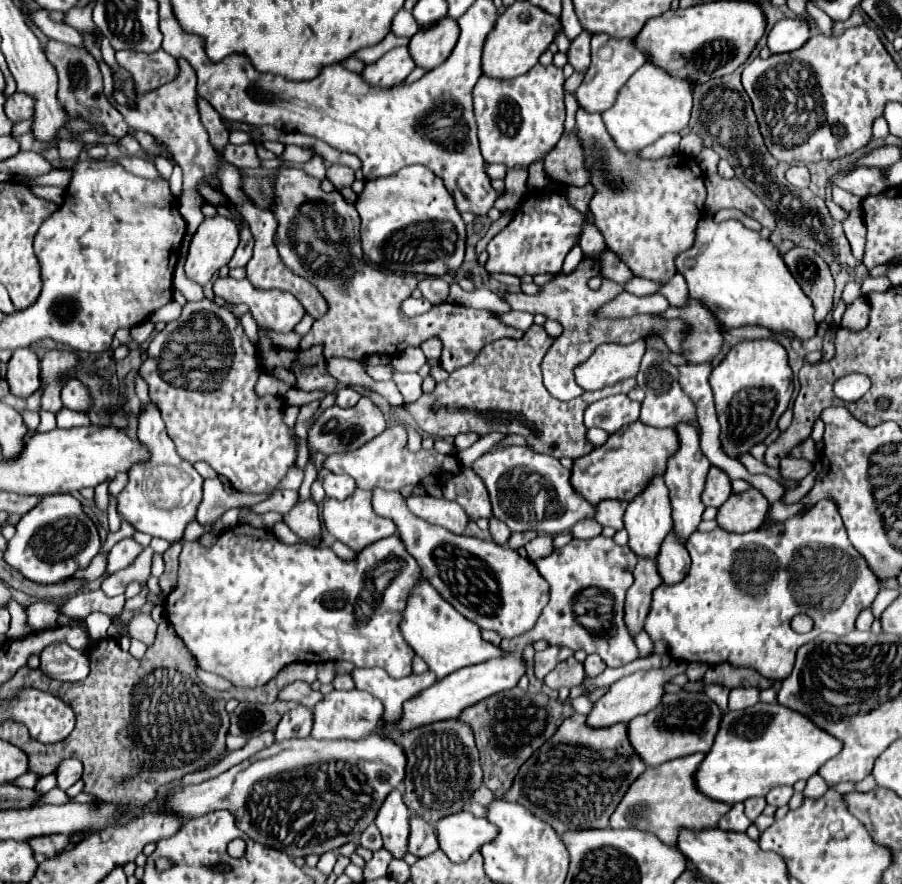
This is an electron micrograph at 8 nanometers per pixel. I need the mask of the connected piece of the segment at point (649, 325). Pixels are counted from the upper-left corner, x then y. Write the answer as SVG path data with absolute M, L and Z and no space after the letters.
M582 259L580 265L570 273L570 275L556 275L550 283L542 285L542 293L540 295L524 295L524 293L506 293L504 301L516 309L516 311L528 311L532 315L542 313L548 319L558 321L564 327L564 333L554 341L554 345L550 347L550 351L546 353L544 361L542 361L542 373L544 373L544 385L550 391L552 397L560 399L560 401L568 401L574 399L578 395L584 393L584 389L580 389L580 385L576 385L574 379L574 367L582 365L598 345L602 343L634 343L642 337L646 337L650 331L658 329L664 333L664 343L668 345L668 349L676 355L684 353L682 343L686 333L690 331L688 325L680 319L654 319L652 315L636 315L636 317L628 317L628 319L596 319L596 309L602 307L604 303L612 301L620 291L622 285L616 285L614 281L602 281L598 289L590 289L590 279L598 275L598 269L594 265L594 261L590 259Z

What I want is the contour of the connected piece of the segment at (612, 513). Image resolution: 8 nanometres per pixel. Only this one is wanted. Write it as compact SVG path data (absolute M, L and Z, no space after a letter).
M602 501L596 505L596 521L602 527L614 527L616 531L624 527L622 523L622 515L626 511L628 503L626 501Z

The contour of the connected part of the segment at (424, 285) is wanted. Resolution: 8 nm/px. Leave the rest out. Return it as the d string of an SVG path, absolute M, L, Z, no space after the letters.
M426 277L418 283L418 289L424 293L424 297L436 305L436 303L444 303L448 299L448 281L442 277Z

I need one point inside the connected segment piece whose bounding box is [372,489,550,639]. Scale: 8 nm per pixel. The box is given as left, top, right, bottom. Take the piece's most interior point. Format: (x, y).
(493, 586)

